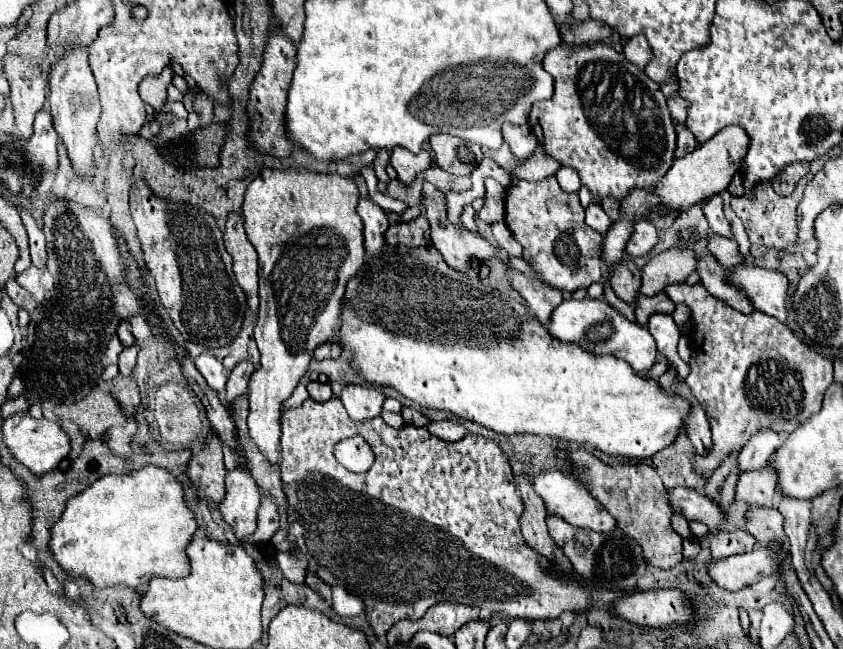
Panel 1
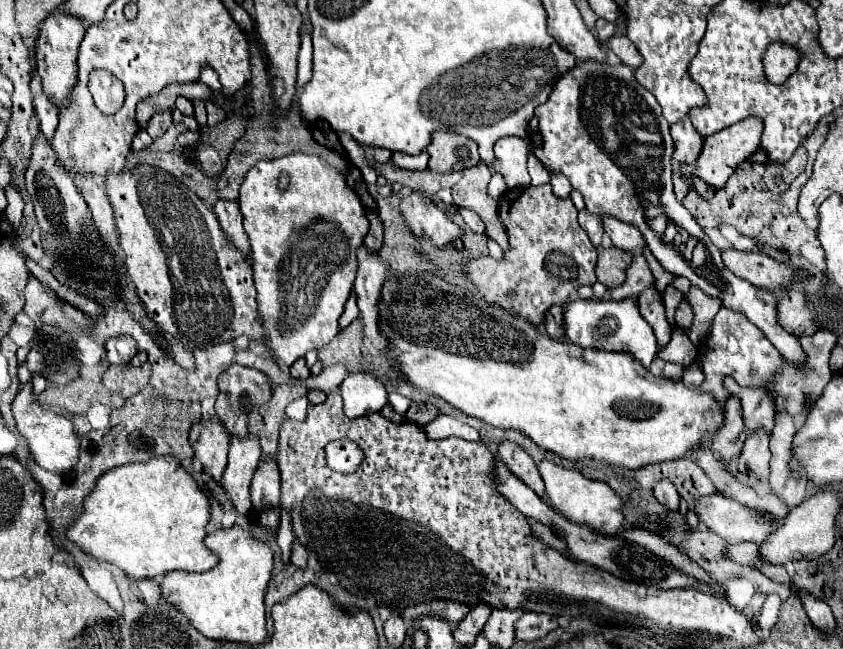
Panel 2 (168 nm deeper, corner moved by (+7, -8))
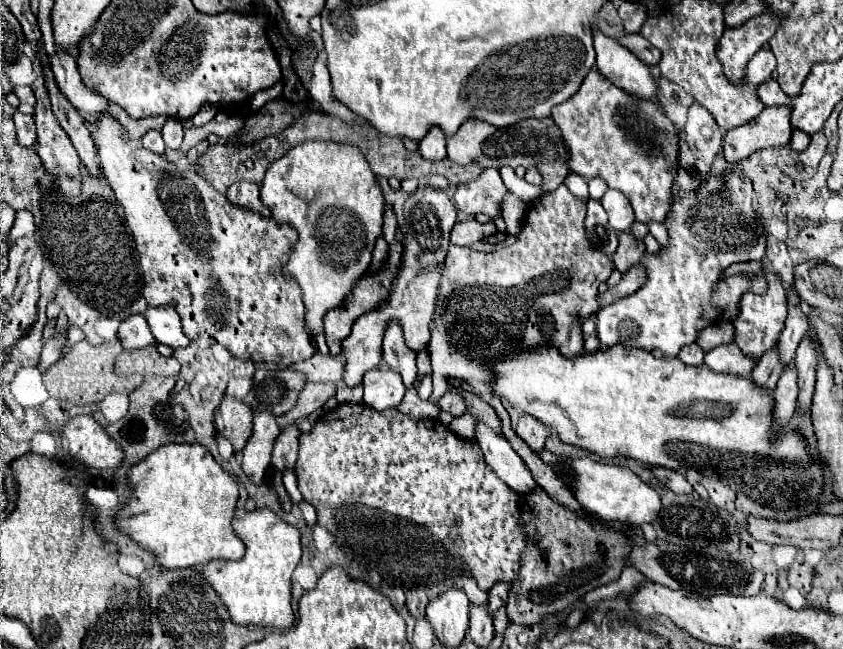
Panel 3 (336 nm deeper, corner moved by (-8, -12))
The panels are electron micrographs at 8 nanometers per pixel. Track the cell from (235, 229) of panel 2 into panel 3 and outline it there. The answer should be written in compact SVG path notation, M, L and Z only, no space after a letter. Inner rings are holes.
M243 181L243 183L233 183L233 185L227 189L227 197L229 197L233 203L243 205L243 207L249 207L249 209L265 215L265 217L271 215L269 207L263 205L263 201L259 199L259 185L255 185L255 183L247 183L247 181Z

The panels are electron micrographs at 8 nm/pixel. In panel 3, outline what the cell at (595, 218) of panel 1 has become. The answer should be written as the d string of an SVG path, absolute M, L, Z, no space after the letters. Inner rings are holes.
M595 199L587 201L585 231L587 231L587 237L595 249L613 257L613 253L617 249L617 233L611 231L609 223L607 223L607 213L603 211L601 203Z

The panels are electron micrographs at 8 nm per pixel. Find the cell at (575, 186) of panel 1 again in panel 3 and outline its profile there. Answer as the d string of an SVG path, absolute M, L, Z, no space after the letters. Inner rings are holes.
M571 173L571 175L567 177L565 185L567 185L567 189L569 189L575 197L579 197L579 199L583 199L583 201L587 201L587 199L589 199L587 179L583 179L583 175L575 175L575 173Z

